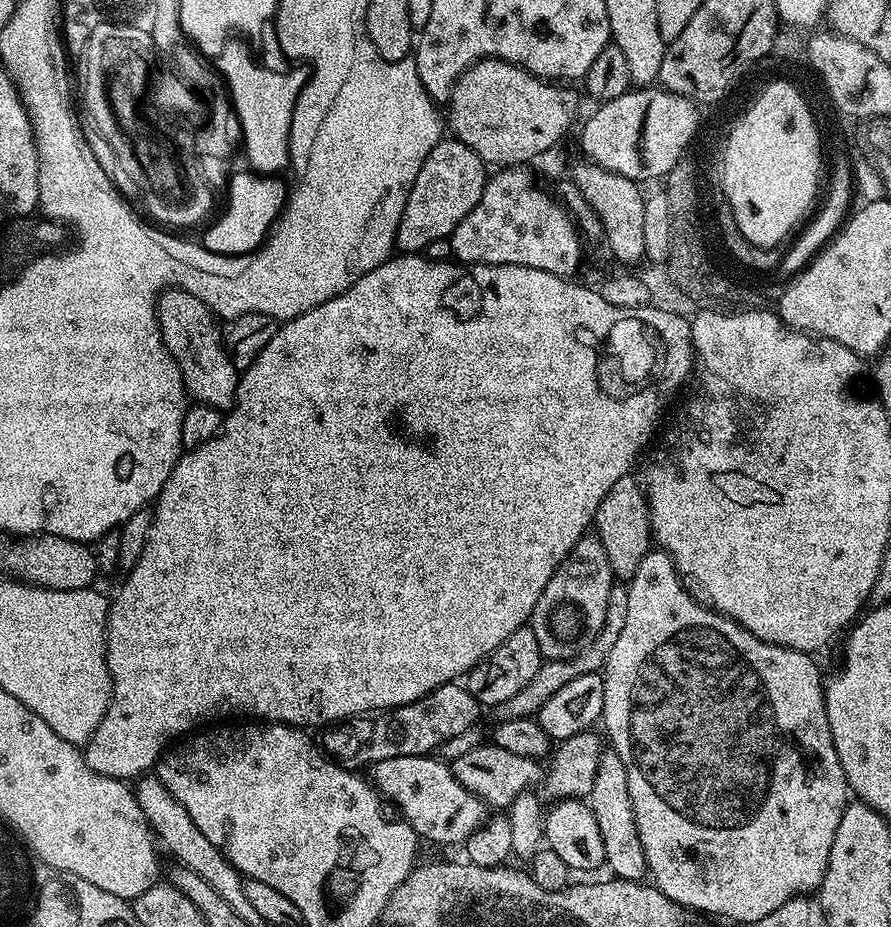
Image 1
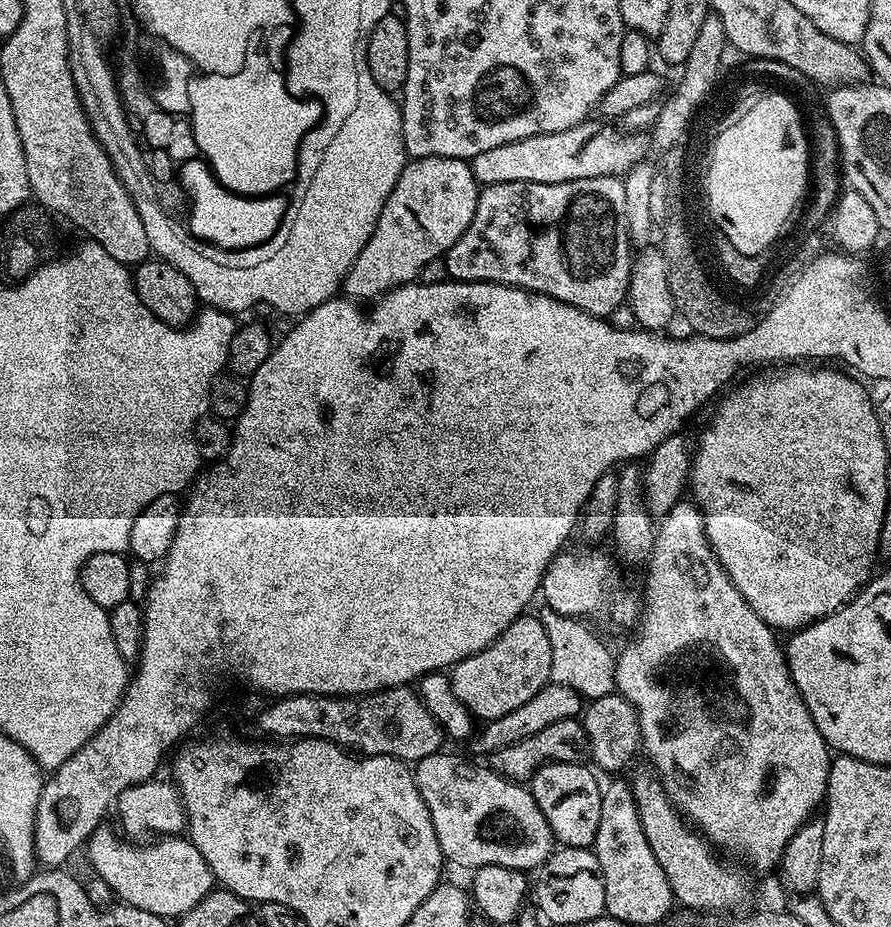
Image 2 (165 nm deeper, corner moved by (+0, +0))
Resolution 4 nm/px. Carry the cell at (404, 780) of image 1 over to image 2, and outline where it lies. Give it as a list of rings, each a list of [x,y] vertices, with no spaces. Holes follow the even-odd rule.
[[[447,750],[415,761],[414,775],[418,794],[422,794],[426,810],[430,810],[430,822],[434,822],[440,849],[449,865],[457,864],[460,868],[468,868],[467,870],[475,870],[482,866],[535,870],[553,852],[552,831],[548,829],[542,810],[538,810],[538,802],[534,802],[531,791],[523,783],[507,780],[492,771],[491,767],[484,765],[483,768],[482,765],[471,764],[460,756],[451,756]]]

